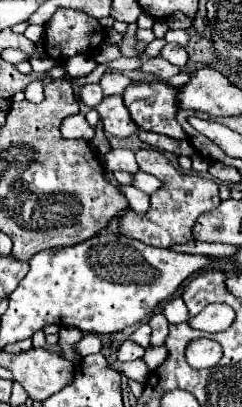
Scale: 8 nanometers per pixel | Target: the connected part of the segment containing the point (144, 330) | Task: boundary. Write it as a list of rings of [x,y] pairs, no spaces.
[[[142,323],[134,333],[132,333],[132,341],[142,345],[142,347],[148,347],[150,345],[150,325],[148,323]]]

